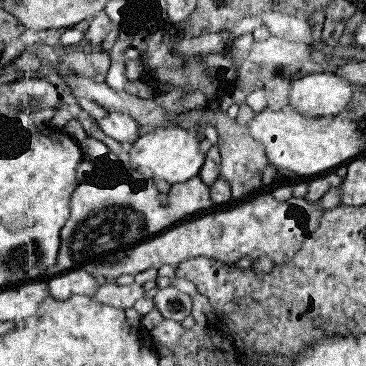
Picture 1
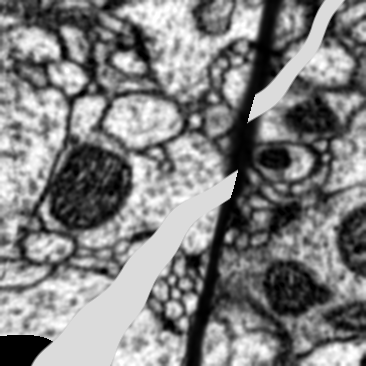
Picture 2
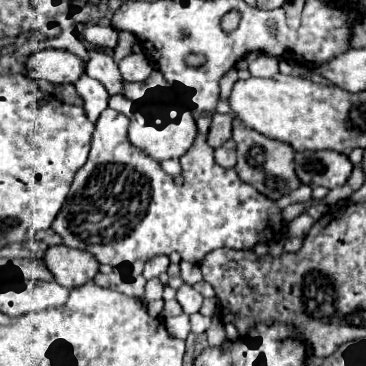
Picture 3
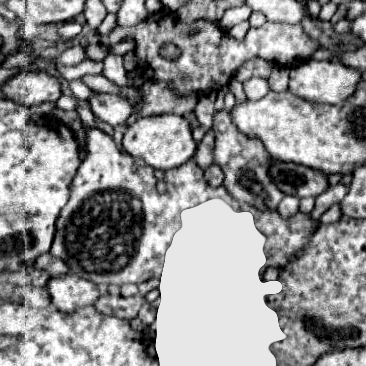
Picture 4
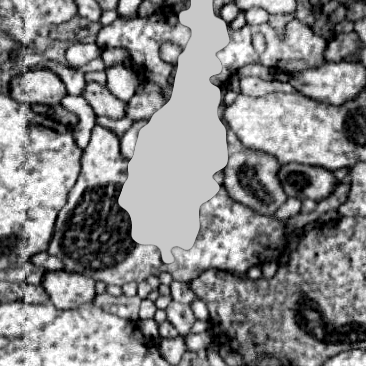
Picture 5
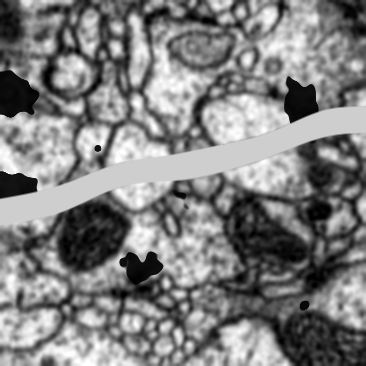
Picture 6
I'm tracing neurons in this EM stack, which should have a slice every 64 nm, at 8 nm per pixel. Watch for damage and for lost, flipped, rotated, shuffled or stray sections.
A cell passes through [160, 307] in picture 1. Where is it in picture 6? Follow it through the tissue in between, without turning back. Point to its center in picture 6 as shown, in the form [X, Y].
[162, 345]

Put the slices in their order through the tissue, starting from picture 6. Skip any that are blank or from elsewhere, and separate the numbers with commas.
6, 2, 3, 5, 4, 1

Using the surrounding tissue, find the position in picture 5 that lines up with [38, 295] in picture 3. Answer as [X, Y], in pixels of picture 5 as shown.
[31, 315]

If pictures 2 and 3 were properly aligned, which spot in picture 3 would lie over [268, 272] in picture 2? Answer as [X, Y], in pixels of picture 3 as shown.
[303, 275]

